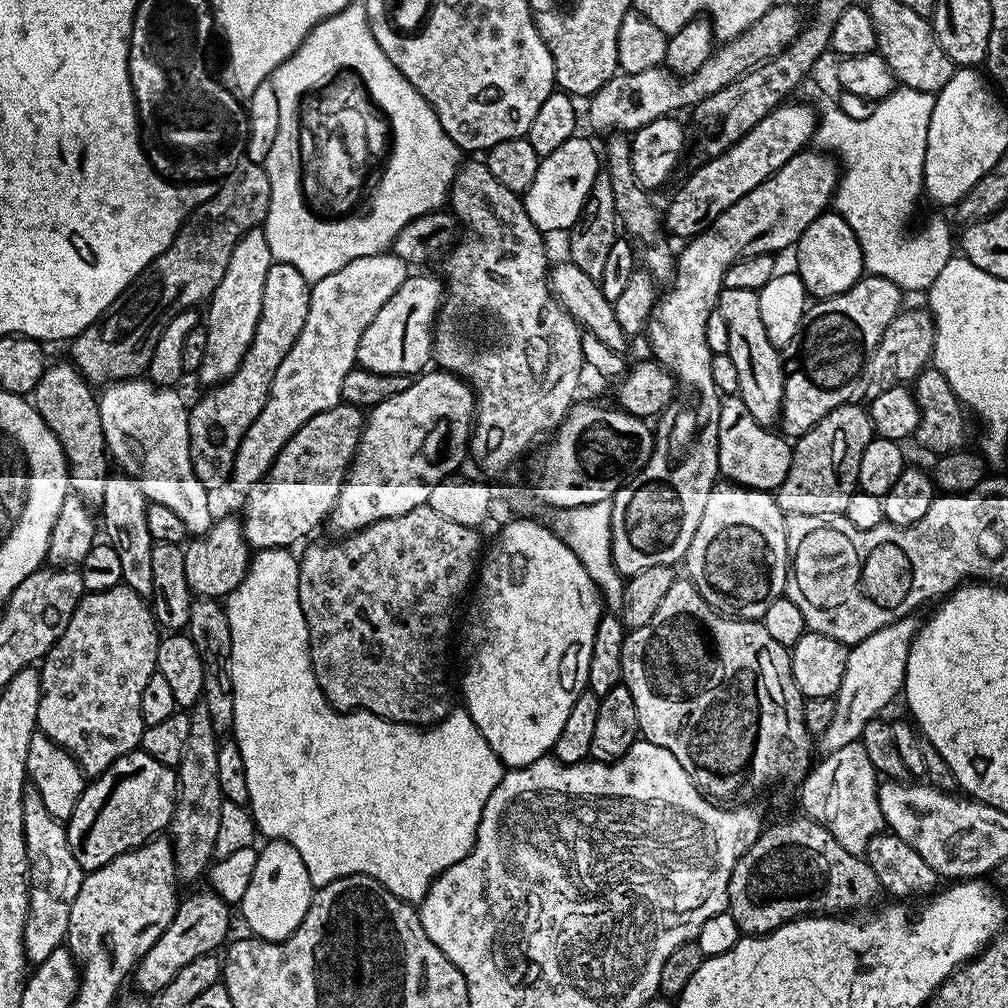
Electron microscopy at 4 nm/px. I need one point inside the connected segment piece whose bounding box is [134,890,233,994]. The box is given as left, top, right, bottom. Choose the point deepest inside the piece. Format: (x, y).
(200, 924)

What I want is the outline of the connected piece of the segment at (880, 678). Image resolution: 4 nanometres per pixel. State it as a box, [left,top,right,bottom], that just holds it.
[818,616,918,753]

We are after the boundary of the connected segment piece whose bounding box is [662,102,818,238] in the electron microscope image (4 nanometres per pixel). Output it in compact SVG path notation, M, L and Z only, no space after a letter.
M785 102L774 109L769 116L762 118L758 126L754 126L736 144L732 144L721 156L714 156L699 165L700 169L681 186L676 197L668 204L668 213L662 216L662 223L673 237L691 238L701 235L717 220L724 211L738 198L750 194L766 178L770 178L790 158L805 151L813 143L818 112L808 104L792 104Z

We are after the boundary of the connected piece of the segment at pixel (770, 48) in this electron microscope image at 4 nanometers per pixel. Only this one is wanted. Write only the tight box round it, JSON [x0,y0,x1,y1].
[583,3,805,134]

